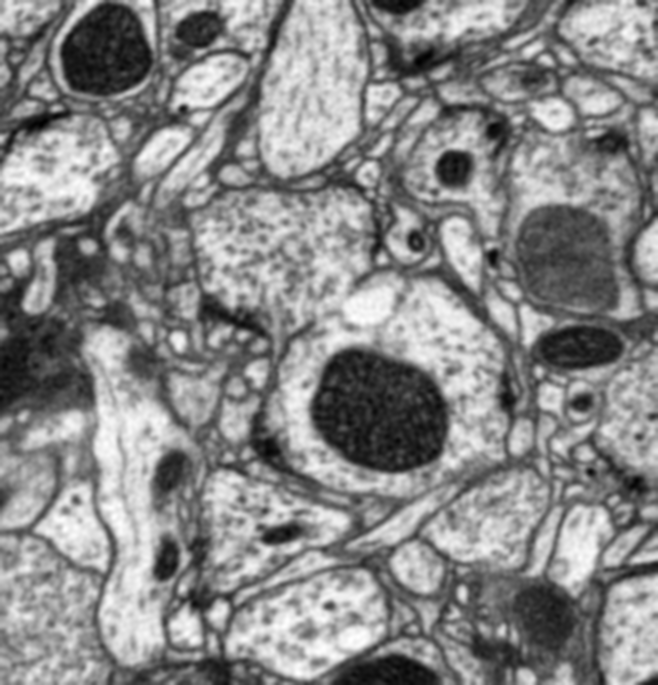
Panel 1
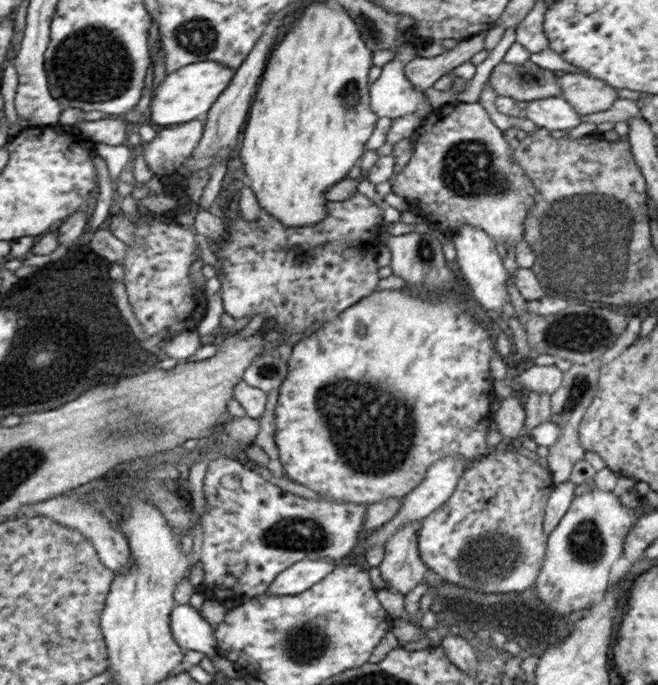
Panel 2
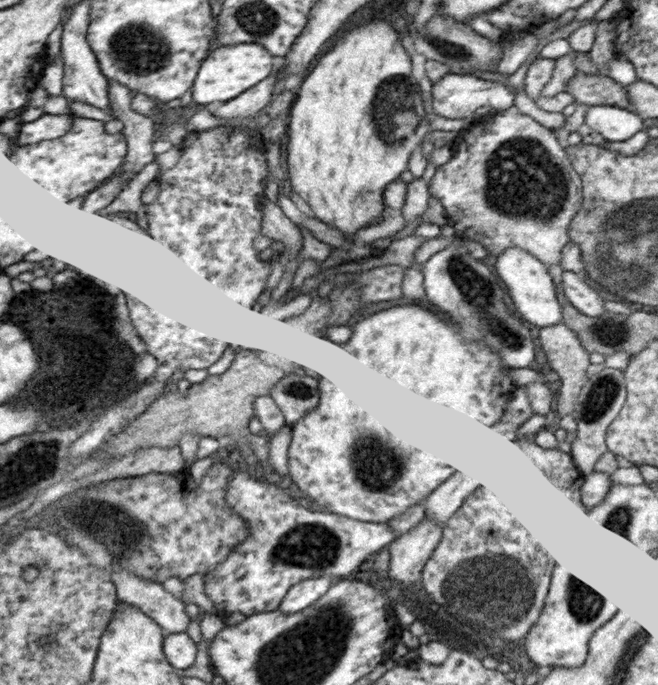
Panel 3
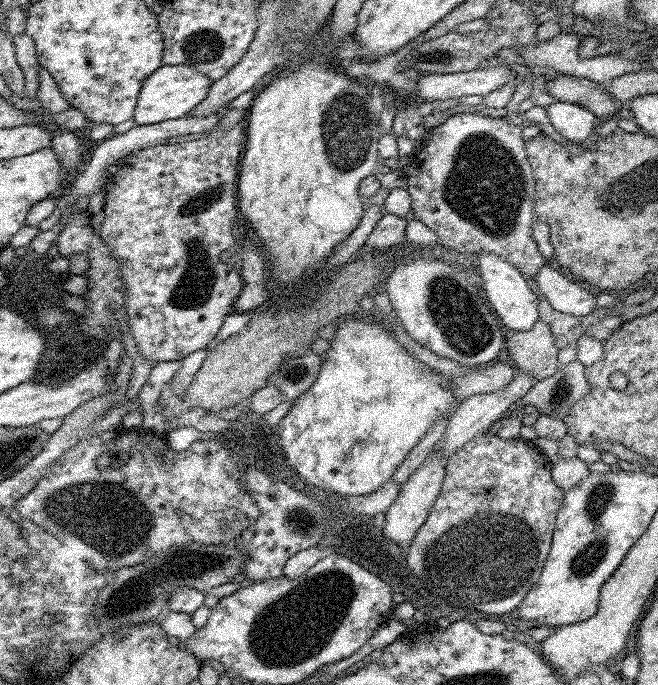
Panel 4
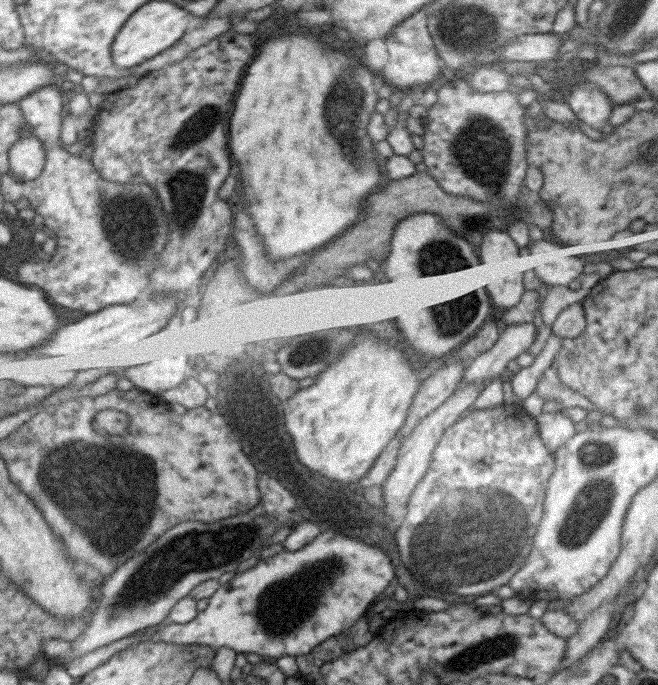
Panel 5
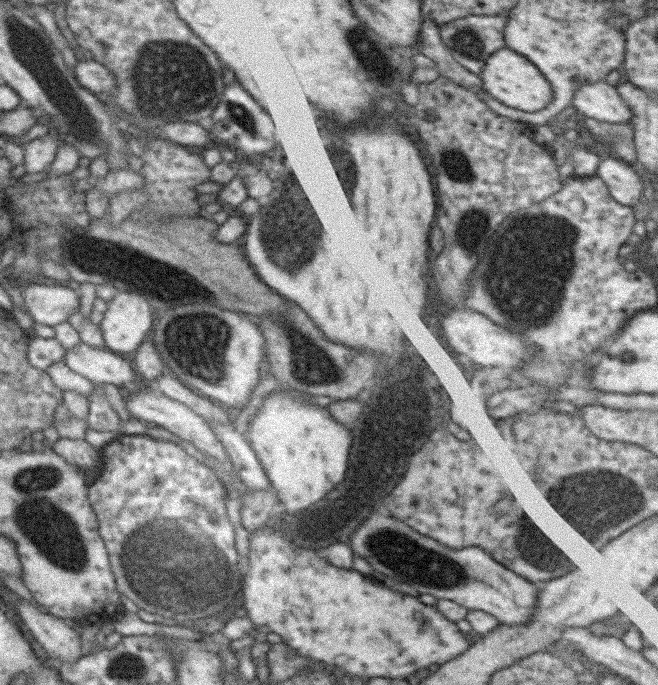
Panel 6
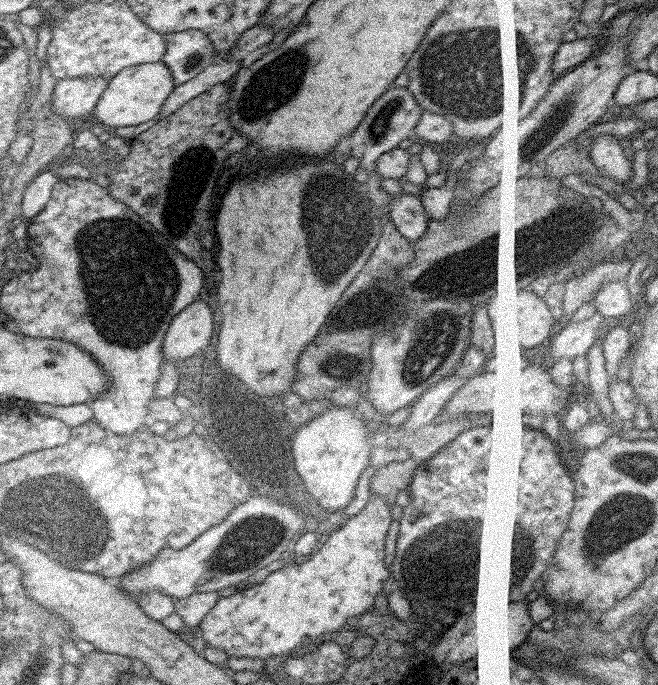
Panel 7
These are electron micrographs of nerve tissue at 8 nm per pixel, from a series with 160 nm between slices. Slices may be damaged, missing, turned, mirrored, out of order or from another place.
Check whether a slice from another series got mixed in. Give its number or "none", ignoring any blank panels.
none

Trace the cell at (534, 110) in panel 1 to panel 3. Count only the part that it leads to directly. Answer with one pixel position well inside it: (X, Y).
(614, 124)

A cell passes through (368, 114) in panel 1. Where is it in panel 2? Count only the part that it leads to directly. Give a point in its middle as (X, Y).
(392, 95)

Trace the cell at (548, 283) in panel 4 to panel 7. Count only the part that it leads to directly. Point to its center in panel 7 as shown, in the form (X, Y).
(613, 301)

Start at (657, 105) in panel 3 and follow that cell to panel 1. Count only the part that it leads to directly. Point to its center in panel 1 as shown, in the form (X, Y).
(595, 99)

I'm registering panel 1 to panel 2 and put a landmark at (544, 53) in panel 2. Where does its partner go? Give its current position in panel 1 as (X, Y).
(567, 53)

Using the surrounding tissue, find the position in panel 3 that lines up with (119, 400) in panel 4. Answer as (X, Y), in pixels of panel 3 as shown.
(132, 410)

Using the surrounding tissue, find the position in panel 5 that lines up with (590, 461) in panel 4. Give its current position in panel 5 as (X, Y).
(577, 432)

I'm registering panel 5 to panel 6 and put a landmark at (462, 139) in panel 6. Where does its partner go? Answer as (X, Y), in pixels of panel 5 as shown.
(200, 83)

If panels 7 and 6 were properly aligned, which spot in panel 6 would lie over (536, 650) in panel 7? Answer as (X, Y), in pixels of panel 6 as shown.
(128, 654)

